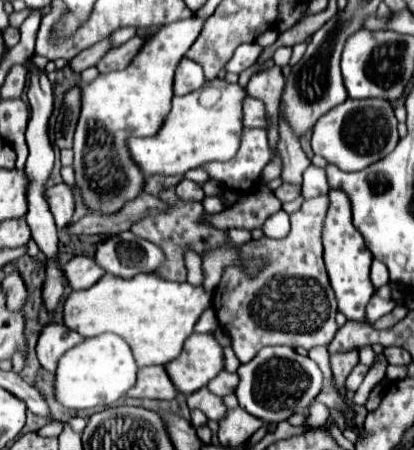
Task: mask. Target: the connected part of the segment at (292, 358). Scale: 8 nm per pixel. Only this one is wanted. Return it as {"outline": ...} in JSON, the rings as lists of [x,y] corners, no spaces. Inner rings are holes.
{"outline":[[[265,346],[251,362],[241,364],[237,374],[239,386],[235,396],[239,406],[263,422],[275,424],[287,420],[297,410],[307,408],[323,386],[323,374],[319,366],[309,356],[301,356],[289,346]]]}

